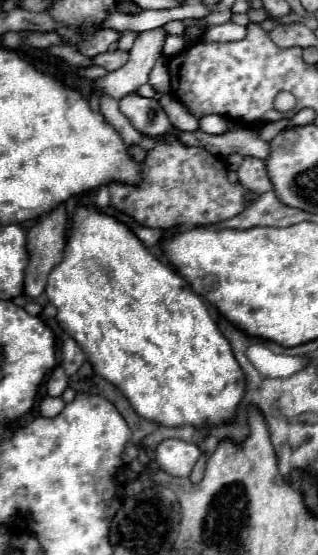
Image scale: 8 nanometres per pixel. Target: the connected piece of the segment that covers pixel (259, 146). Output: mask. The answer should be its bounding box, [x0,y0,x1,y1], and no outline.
[191,128,271,160]

